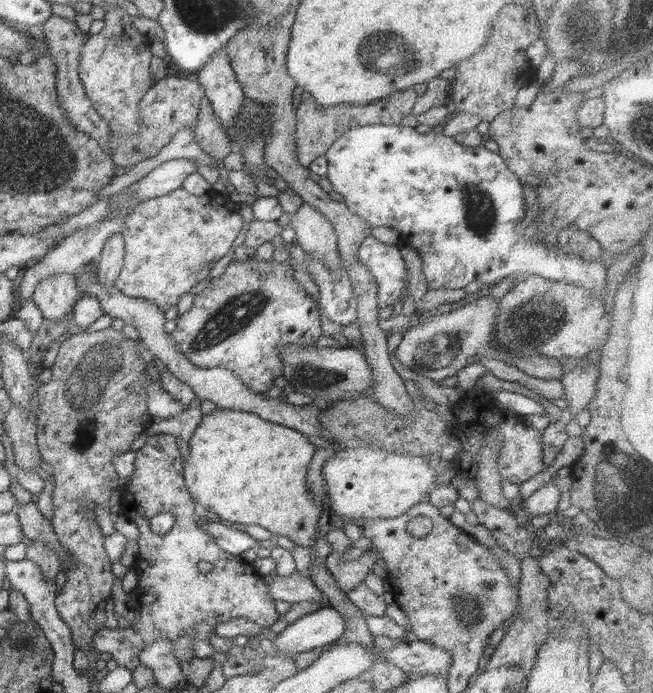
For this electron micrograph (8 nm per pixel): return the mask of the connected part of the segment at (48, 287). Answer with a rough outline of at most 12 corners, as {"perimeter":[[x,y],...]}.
{"perimeter":[[77,276],[40,279],[32,301],[47,320],[62,320],[83,297]]}

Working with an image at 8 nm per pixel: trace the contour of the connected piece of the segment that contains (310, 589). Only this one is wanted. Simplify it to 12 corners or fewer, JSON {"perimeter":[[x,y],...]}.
{"perimeter":[[276,575],[267,586],[272,598],[320,603],[325,594],[310,577]]}

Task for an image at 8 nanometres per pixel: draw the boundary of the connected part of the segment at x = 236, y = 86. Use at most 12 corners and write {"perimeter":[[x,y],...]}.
{"perimeter":[[225,48],[196,72],[224,132],[246,96]]}

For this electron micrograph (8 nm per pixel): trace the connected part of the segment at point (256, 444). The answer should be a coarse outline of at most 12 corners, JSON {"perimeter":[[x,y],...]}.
{"perimeter":[[217,409],[187,440],[200,510],[312,548],[308,436]]}

